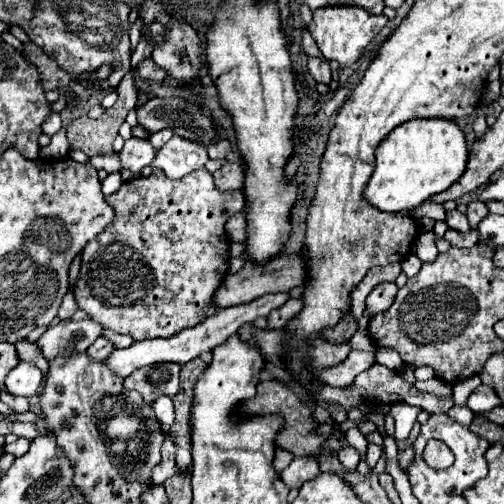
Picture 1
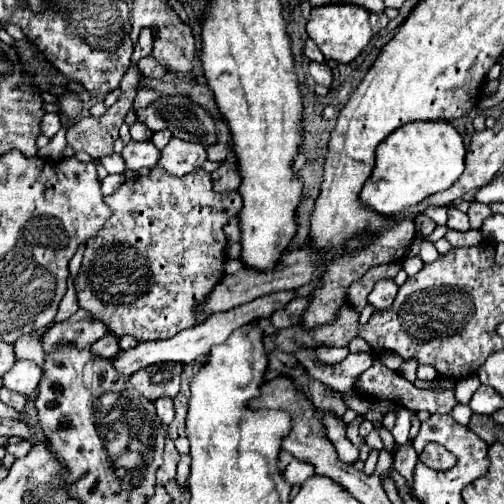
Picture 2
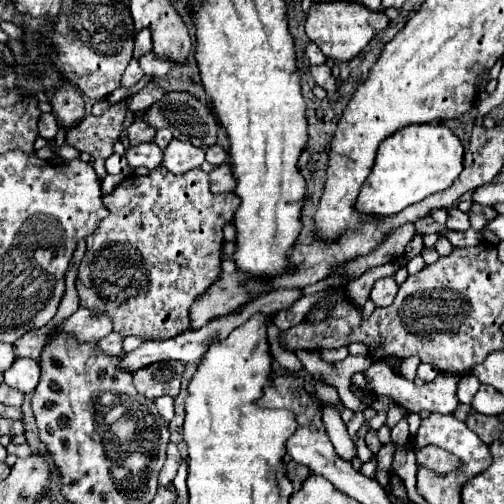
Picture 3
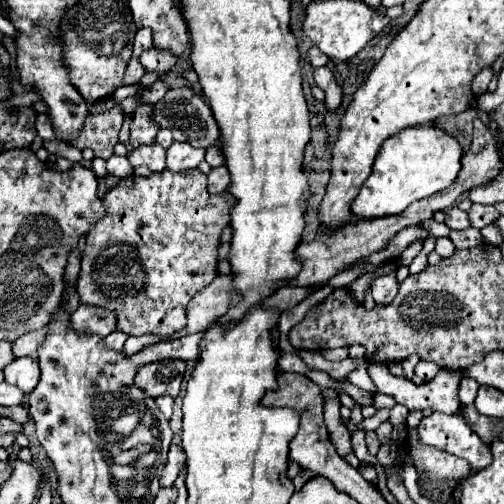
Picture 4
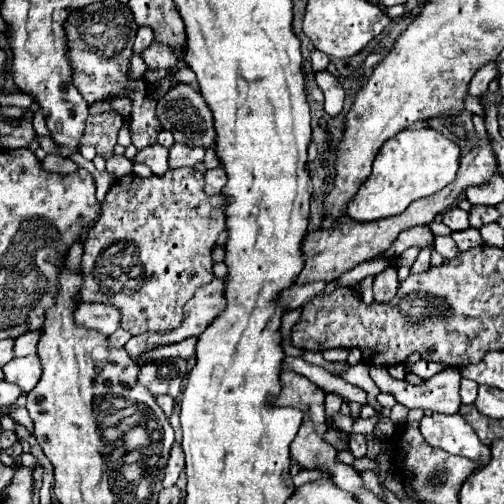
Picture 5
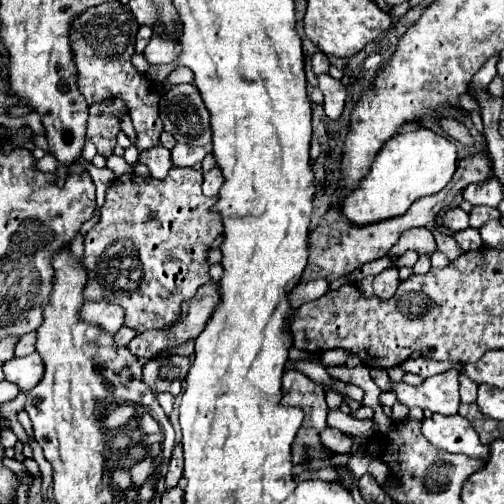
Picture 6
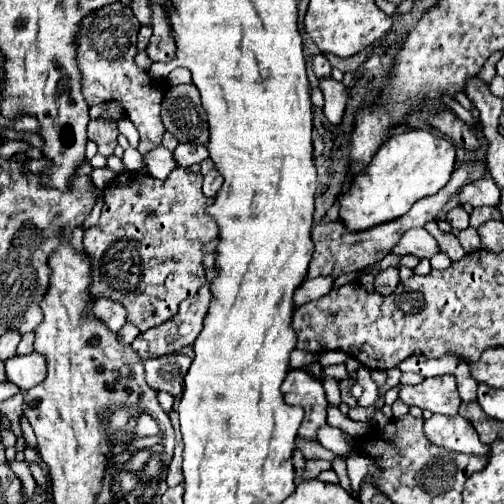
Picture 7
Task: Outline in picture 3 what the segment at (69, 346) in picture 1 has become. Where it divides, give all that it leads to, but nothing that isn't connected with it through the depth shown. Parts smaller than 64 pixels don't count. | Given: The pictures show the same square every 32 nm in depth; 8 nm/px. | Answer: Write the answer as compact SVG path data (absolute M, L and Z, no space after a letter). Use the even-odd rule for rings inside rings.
M80 306L64 322L64 332L76 336L78 340L100 340L112 332L112 320L106 314Z

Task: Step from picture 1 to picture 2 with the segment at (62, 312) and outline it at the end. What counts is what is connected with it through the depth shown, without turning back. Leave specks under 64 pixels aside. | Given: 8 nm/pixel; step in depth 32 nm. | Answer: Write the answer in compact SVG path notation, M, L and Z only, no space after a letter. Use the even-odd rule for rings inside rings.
M69 276L67 281L67 291L59 305L54 321L59 323L64 320L67 320L78 309L79 305L74 286L74 279L71 276Z

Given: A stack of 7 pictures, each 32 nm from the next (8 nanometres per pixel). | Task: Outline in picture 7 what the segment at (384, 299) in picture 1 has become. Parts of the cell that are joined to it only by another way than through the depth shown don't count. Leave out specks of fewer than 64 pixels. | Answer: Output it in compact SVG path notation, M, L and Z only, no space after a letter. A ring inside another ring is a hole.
M386 268L386 270L380 270L376 274L376 280L374 280L374 290L380 292L382 296L388 296L392 294L392 290L398 286L398 268Z

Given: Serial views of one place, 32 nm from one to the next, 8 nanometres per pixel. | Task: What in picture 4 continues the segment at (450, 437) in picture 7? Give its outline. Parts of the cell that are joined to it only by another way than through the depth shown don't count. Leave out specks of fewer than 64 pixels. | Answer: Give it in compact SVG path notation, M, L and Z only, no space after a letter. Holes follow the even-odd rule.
M432 412L428 418L422 418L418 434L422 444L442 448L468 460L472 472L478 472L492 462L490 448L482 440L478 440L476 432L472 432L472 428L460 414L448 416Z

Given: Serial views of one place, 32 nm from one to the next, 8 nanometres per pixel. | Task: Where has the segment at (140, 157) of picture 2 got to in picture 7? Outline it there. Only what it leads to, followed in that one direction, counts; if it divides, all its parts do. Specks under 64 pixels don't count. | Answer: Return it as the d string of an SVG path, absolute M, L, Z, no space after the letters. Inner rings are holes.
M164 146L154 148L154 150L148 152L144 158L146 158L148 174L154 176L154 178L158 178L158 180L168 178L168 174L178 166L176 160L174 160L174 154L172 154L170 150L166 150Z

